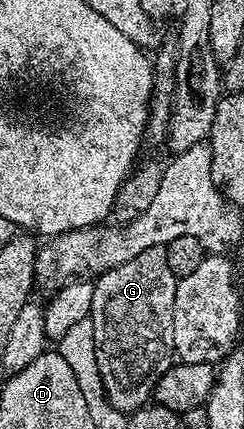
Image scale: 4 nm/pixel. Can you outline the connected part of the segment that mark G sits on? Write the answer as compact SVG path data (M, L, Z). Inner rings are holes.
M162 246L145 248L141 256L133 256L133 260L125 260L125 264L107 270L94 279L89 321L93 328L95 359L97 372L101 374L103 381L103 394L113 408L124 412L142 410L154 395L155 382L152 380L158 380L173 364L171 341L176 281L176 274L169 272L169 260L165 260L165 249Z

